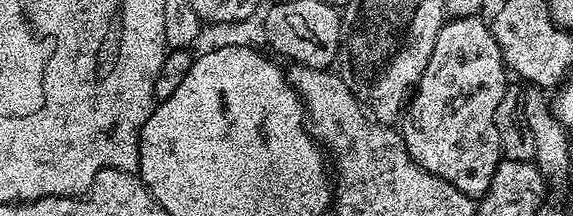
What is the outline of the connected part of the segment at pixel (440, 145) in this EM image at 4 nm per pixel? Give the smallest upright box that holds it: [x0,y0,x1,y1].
[399,16,507,200]

